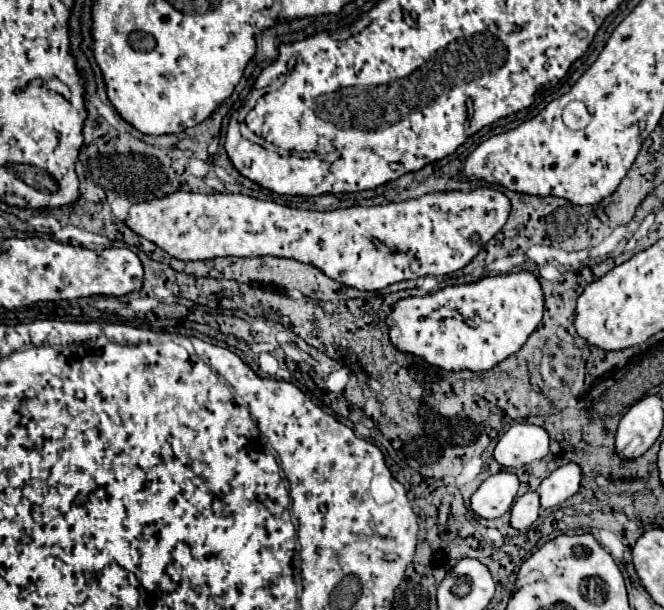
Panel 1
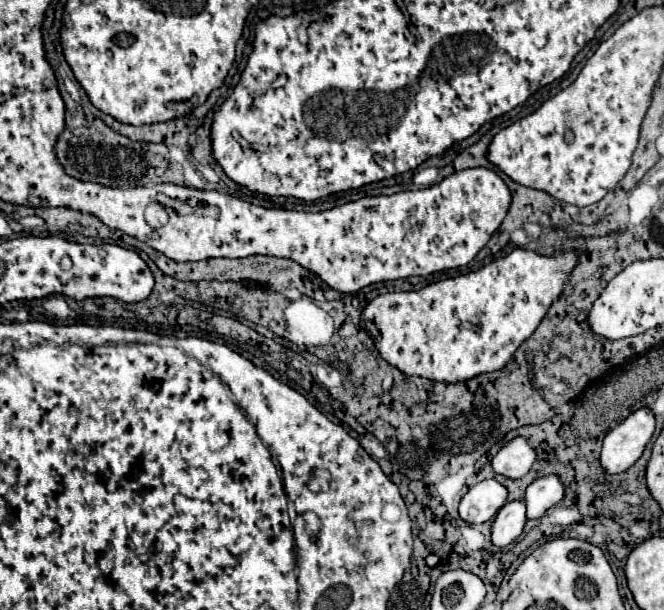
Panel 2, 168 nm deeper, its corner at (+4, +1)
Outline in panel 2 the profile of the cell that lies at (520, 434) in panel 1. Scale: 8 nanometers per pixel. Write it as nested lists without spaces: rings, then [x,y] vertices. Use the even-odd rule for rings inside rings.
[[[516,436],[494,454],[492,466],[496,474],[508,478],[522,478],[534,464],[534,460],[536,460],[536,452],[530,446],[530,442],[524,436]]]

